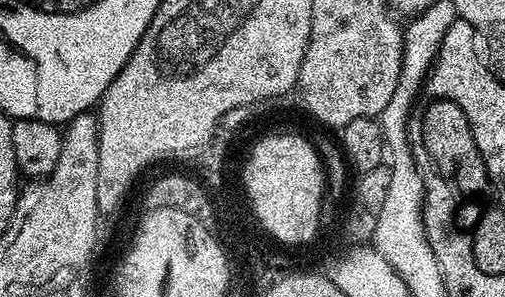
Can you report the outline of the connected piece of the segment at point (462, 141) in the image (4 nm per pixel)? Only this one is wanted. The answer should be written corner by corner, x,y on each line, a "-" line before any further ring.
434,99
422,113
422,145
435,165
437,176
446,180
459,194
478,193
487,188
488,178
481,151
476,147
468,115
460,111
455,101

